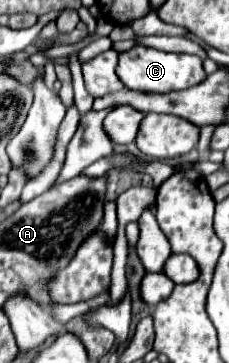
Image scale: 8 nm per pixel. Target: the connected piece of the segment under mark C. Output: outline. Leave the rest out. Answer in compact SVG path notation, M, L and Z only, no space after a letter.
M133 47L125 53L119 53L117 75L127 89L141 89L141 93L171 93L193 87L201 83L207 73L203 69L203 61L197 55L187 53L167 53L149 47Z

